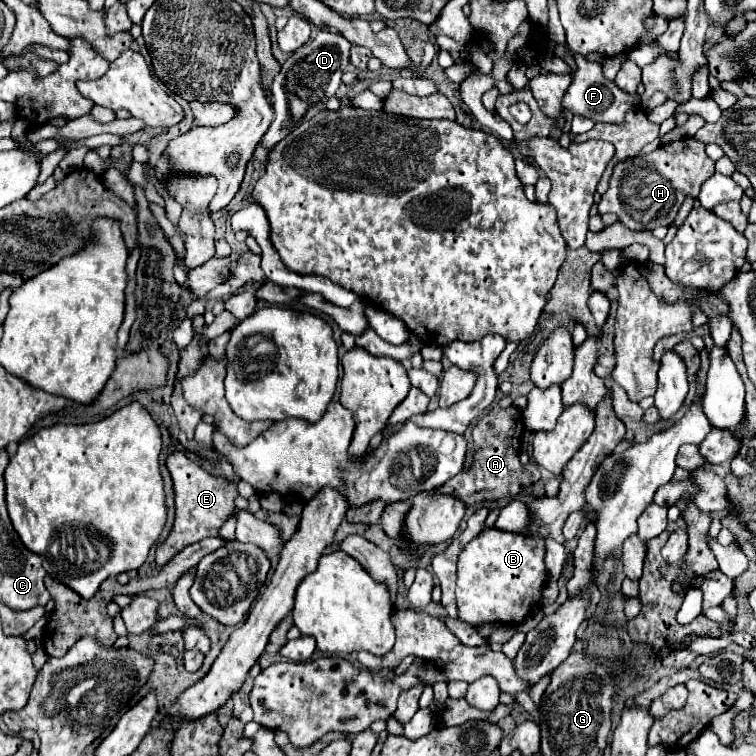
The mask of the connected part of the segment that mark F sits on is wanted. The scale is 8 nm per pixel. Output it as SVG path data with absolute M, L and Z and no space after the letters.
M556 45L554 53L556 55L572 53L574 63L576 63L574 81L572 81L572 85L568 87L568 91L566 91L566 95L562 99L564 109L570 109L574 115L592 119L594 123L614 123L616 125L616 121L624 121L624 113L628 113L630 109L634 109L634 107L640 105L640 97L638 95L624 93L620 87L614 85L614 81L610 81L610 79L604 77L600 63L594 63L594 61L584 59L584 55L578 55L578 53L570 51L568 45Z

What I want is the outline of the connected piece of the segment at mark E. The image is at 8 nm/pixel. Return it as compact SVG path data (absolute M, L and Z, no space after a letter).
M174 451L168 457L166 465L168 465L168 471L170 471L172 479L174 479L174 491L176 491L176 521L174 521L174 527L172 527L172 533L168 535L168 539L156 549L156 565L160 569L176 553L180 553L180 549L188 547L190 543L196 543L196 541L202 541L206 537L218 535L218 531L224 525L224 521L236 509L234 499L238 497L236 483L228 483L228 481L222 481L218 477L208 475L194 461L190 461L184 455L184 451Z

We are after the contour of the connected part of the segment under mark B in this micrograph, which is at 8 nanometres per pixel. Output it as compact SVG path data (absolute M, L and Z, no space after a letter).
M494 527L482 529L458 557L458 587L456 601L460 619L478 627L482 623L522 623L532 605L538 603L540 591L546 585L544 539L540 535L508 533Z

